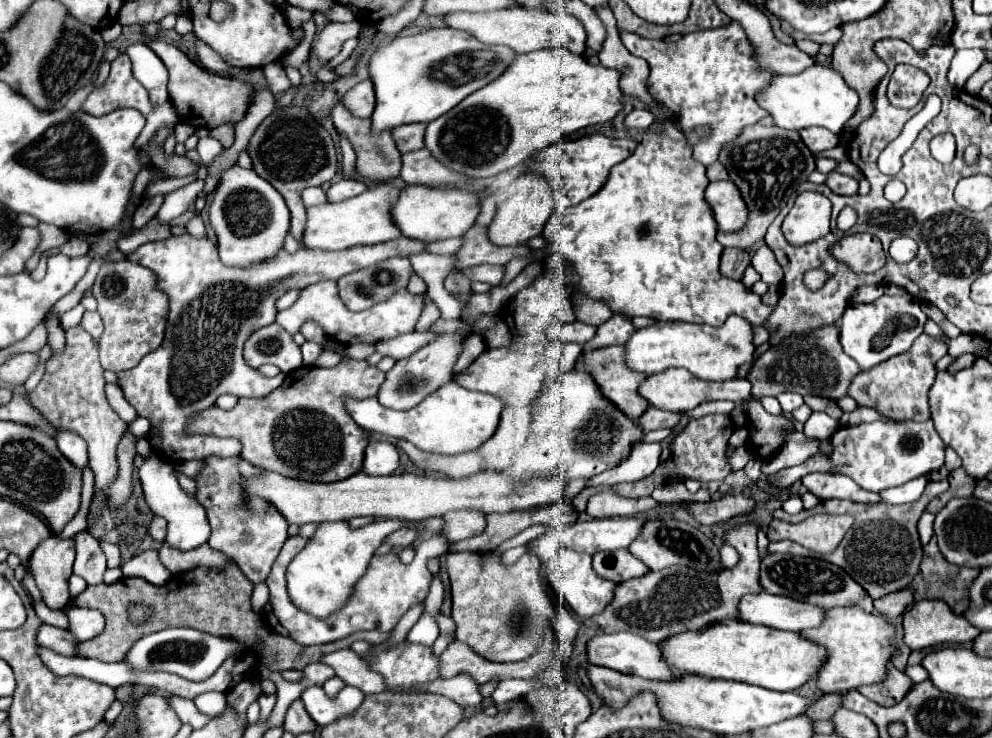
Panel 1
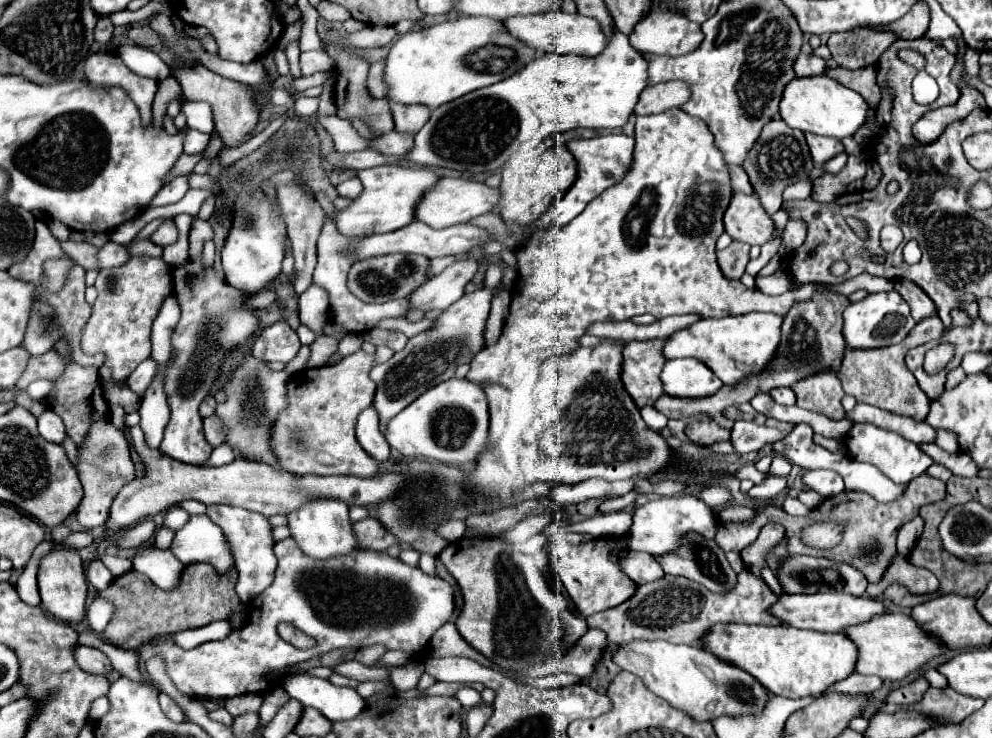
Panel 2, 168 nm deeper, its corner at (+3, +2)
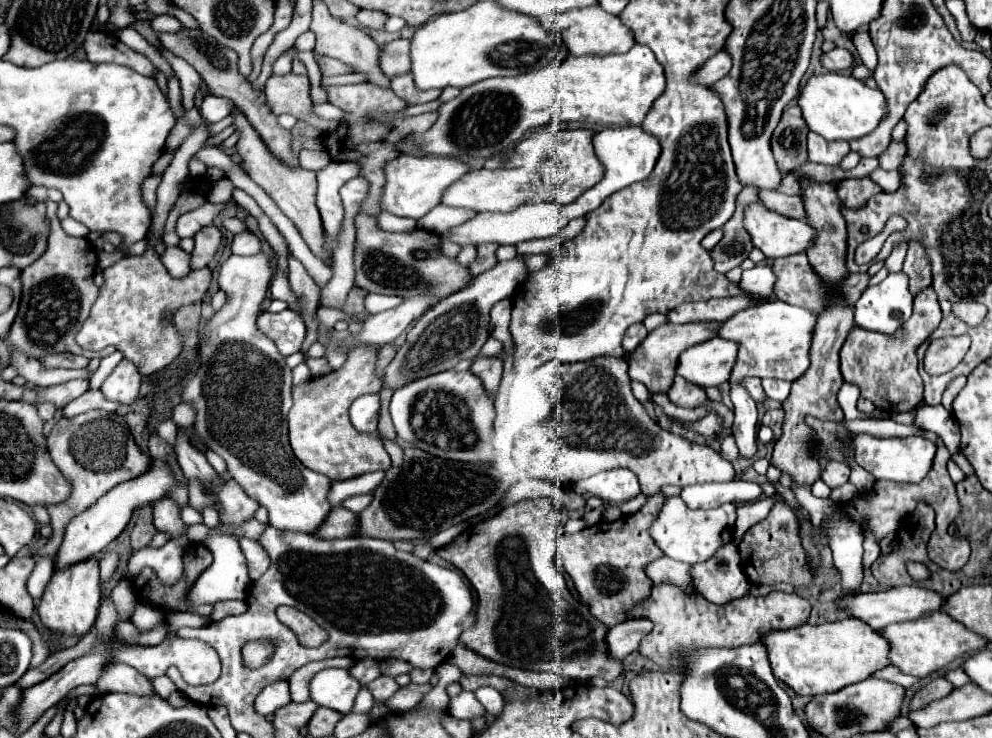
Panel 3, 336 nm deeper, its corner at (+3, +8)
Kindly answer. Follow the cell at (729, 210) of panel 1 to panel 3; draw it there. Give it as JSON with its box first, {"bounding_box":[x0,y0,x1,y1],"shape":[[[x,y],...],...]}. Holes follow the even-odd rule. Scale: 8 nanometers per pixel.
{"bounding_box":[745,205,817,259],"shape":[[[749,205],[745,209],[745,225],[755,247],[769,259],[805,253],[817,237],[817,231],[809,223],[783,217],[763,205]]]}

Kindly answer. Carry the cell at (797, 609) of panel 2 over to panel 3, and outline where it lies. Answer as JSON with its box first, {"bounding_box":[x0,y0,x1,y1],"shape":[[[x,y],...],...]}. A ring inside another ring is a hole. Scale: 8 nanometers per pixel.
{"bounding_box":[841,585,945,629],"shape":[[[907,585],[907,587],[893,587],[887,591],[879,591],[879,593],[859,593],[855,597],[845,599],[841,607],[845,611],[849,611],[851,615],[855,615],[857,619],[863,619],[865,623],[869,623],[873,629],[881,629],[891,623],[913,621],[913,619],[925,617],[929,613],[941,611],[943,603],[945,603],[945,597],[931,589],[923,589],[919,585]]]}

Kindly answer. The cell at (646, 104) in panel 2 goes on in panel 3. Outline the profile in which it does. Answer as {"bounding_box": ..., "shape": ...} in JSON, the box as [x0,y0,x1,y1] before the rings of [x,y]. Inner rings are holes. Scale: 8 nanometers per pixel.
{"bounding_box":[695,51,731,85],"shape":[[[719,51],[715,57],[711,57],[707,61],[707,65],[703,65],[703,69],[699,69],[699,73],[695,73],[695,83],[705,83],[705,85],[713,85],[719,79],[723,79],[729,71],[731,71],[731,57],[725,51]]]}

